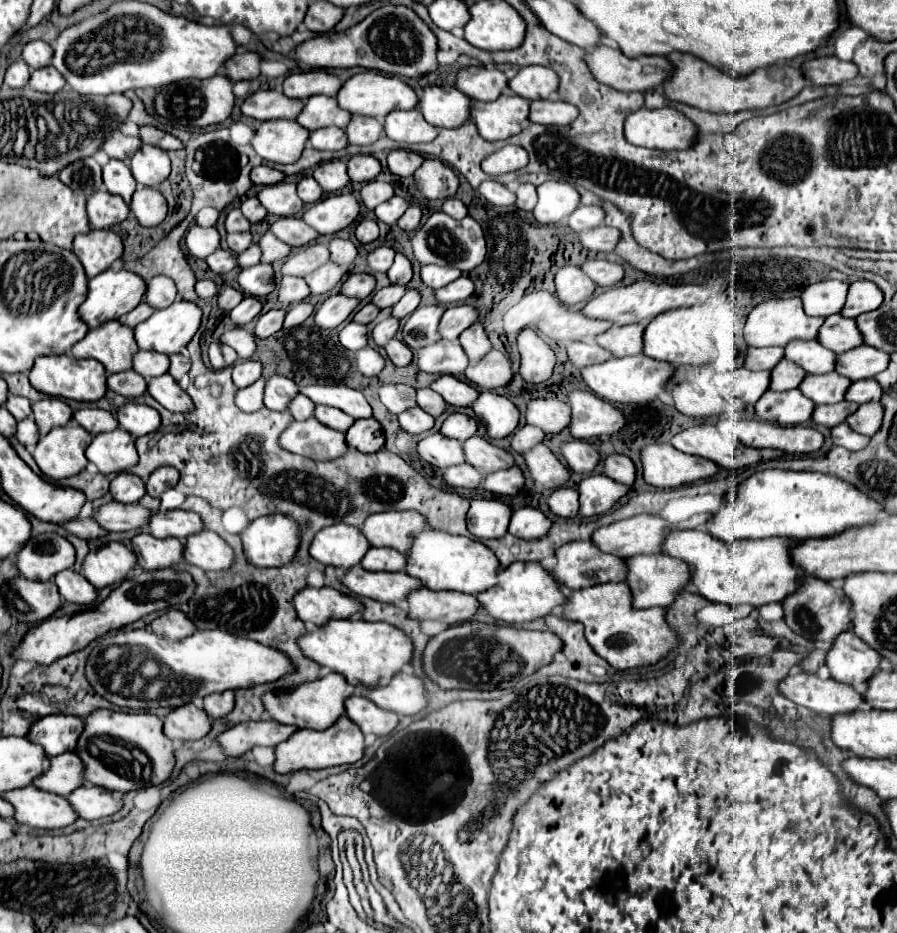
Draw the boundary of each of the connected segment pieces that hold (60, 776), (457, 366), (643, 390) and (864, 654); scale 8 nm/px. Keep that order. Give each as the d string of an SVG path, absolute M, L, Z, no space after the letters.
M65 752L51 758L51 766L33 784L45 792L69 796L75 788L83 786L83 762L75 752Z
M441 340L437 344L421 348L417 352L417 364L423 372L429 372L429 374L457 376L465 372L469 358L457 340L455 342Z
M645 354L627 356L627 358L613 358L603 364L587 366L581 370L585 384L603 400L607 402L621 402L621 404L647 404L653 402L663 386L671 380L675 372L673 364L663 364L659 360L653 360Z
M843 632L827 654L827 668L831 678L843 684L867 682L879 668L881 656L865 644L855 632Z

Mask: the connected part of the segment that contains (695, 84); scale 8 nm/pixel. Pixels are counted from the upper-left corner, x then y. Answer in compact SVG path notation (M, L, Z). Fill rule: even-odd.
M671 54L669 58L671 58L671 64L675 66L675 72L663 84L665 96L671 100L677 100L677 102L695 106L699 110L707 110L707 112L737 114L741 110L761 110L761 108L769 108L769 106L779 106L787 100L795 98L805 88L803 74L797 68L787 66L787 64L773 66L773 76L769 74L769 70L759 70L759 72L753 72L749 76L735 80L695 56Z

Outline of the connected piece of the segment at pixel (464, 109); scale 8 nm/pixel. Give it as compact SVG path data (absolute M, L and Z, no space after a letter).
M427 86L419 96L419 112L437 128L457 128L471 118L471 102L457 88Z

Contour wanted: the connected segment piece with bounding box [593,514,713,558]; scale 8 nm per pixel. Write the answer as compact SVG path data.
M639 514L639 516L633 516L633 518L625 518L625 520L619 520L615 524L609 524L605 528L597 528L593 532L593 542L603 550L603 552L609 552L609 554L615 554L615 556L621 556L621 558L627 558L627 556L637 556L637 554L663 554L663 536L667 536L667 528L693 528L693 530L705 530L705 524L711 520L713 514L695 514L691 518L687 518L685 522L679 522L679 524L673 524L673 522L667 522L663 516L659 514Z

